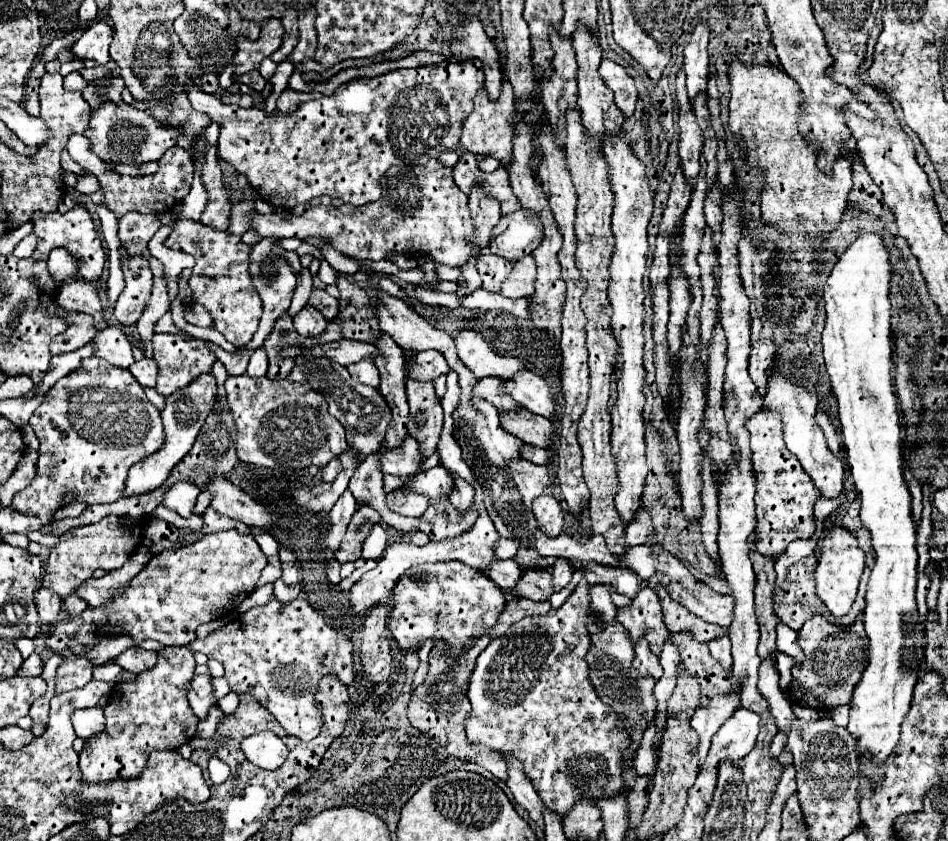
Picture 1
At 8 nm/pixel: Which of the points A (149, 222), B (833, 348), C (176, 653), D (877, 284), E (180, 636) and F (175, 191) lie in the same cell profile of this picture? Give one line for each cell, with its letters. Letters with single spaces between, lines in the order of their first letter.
A
B D
C
E
F

